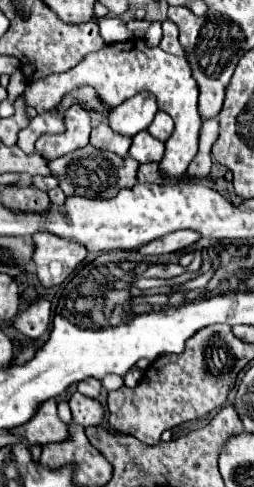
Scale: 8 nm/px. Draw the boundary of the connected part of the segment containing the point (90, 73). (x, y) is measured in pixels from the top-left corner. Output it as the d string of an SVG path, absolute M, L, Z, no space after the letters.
M129 39L125 43L105 45L101 51L87 55L75 69L69 69L61 75L47 75L47 79L37 79L35 83L27 85L25 99L29 101L35 111L47 111L55 107L57 101L63 99L67 91L79 87L93 87L99 99L103 99L109 107L119 105L121 101L133 97L135 93L149 91L157 97L157 105L161 111L169 113L175 121L173 135L165 141L165 159L159 161L159 171L171 177L179 177L187 171L189 163L197 155L197 139L201 129L201 117L197 111L197 83L191 77L191 67L185 57L175 57L165 53L161 47L147 47L143 39Z

